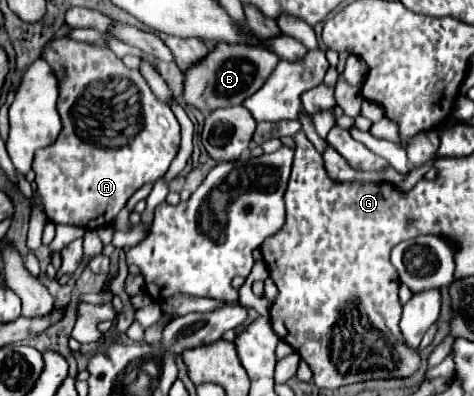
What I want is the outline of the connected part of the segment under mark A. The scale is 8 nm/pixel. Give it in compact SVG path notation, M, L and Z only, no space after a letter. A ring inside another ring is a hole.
M51 39L45 47L41 57L51 65L53 73L59 77L59 101L57 109L61 115L63 129L53 145L47 149L39 149L33 159L33 171L35 171L35 183L37 193L41 195L41 201L45 205L47 217L53 223L65 223L65 225L77 225L83 229L97 229L101 225L111 225L117 217L117 213L125 207L127 199L141 189L145 183L155 183L159 177L163 177L173 161L173 157L179 151L181 143L181 127L173 111L155 97L139 69L127 69L121 59L103 47L89 45L83 41L73 39ZM95 113L101 115L127 115L133 119L133 125L127 125L127 137L119 137L117 133L117 147L97 147L91 141L87 141L85 133L79 133L79 121L87 121L87 125L95 125L95 121L101 121L93 117Z

